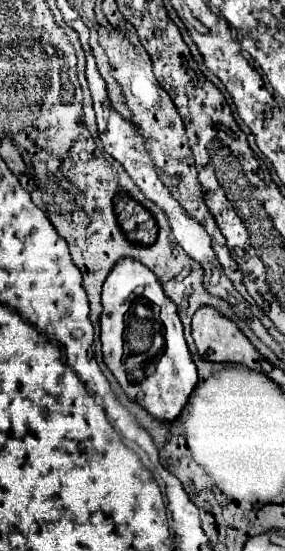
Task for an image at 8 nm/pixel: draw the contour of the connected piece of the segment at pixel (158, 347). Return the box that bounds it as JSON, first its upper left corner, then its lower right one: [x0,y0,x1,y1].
[100,257,198,423]

